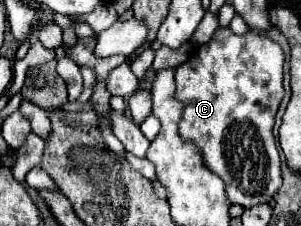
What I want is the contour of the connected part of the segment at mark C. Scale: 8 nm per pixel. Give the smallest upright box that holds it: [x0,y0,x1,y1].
[176,28,284,206]

